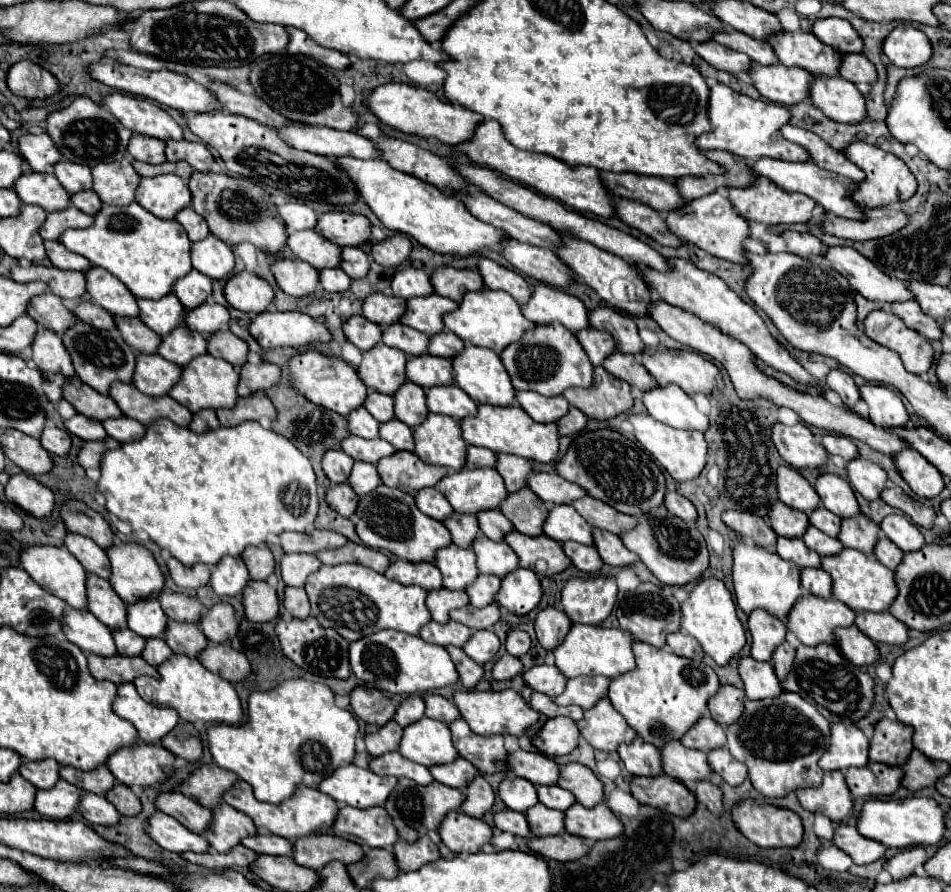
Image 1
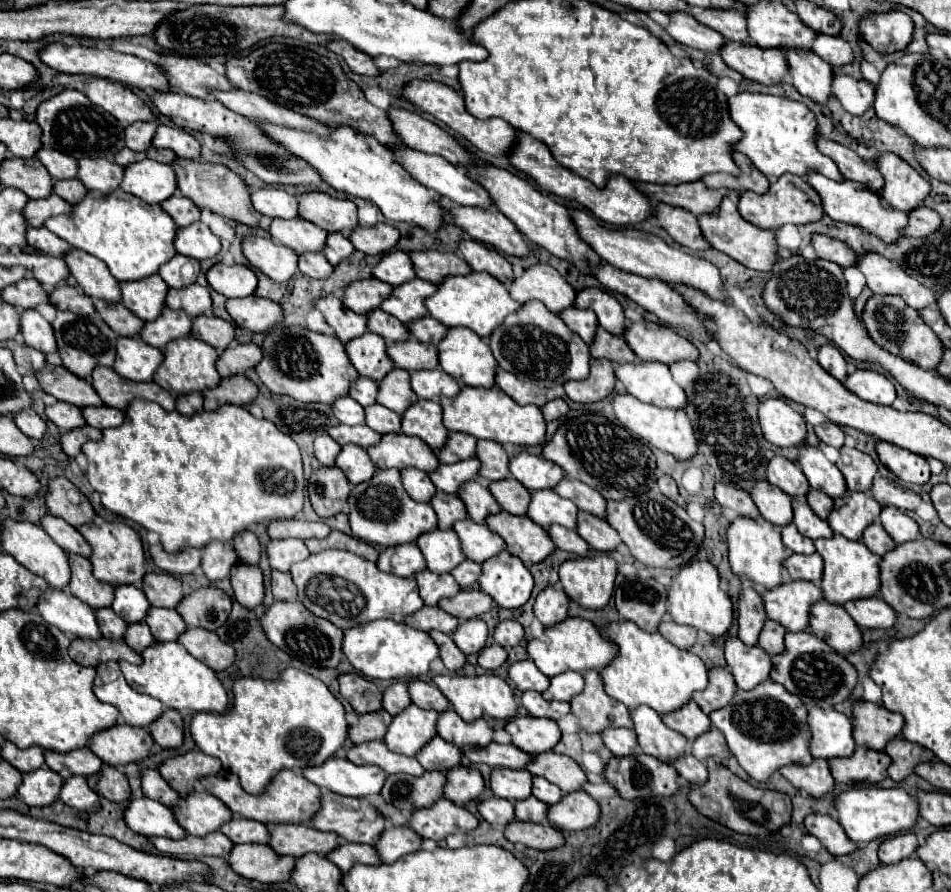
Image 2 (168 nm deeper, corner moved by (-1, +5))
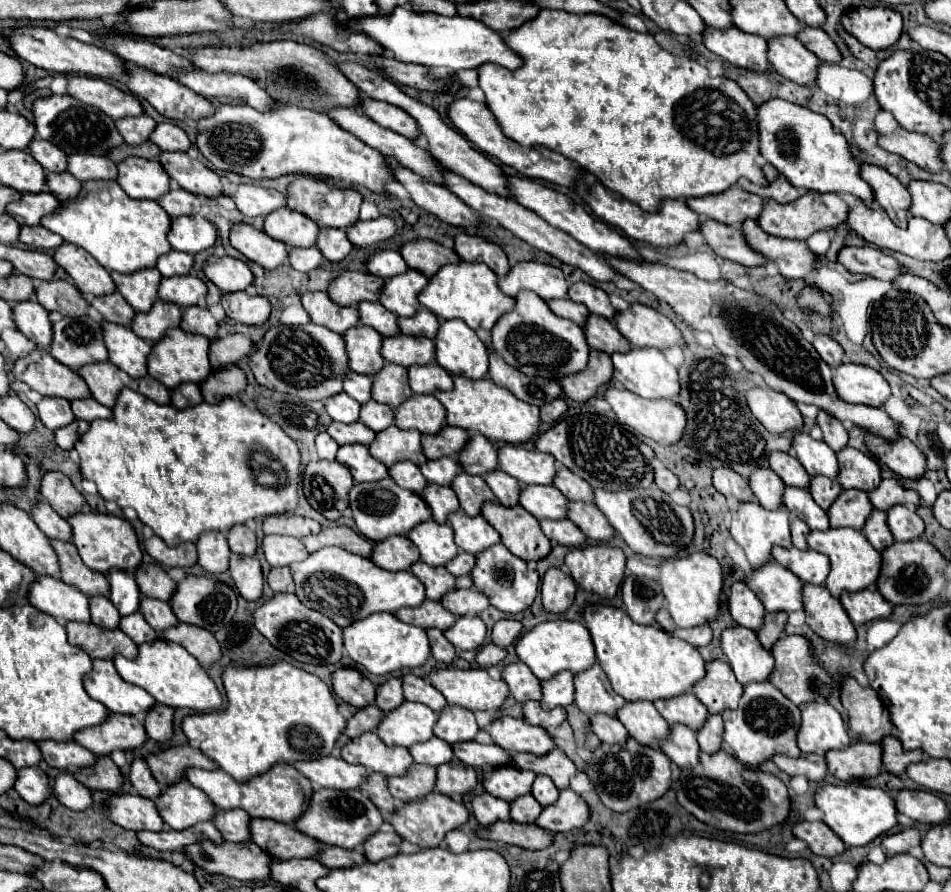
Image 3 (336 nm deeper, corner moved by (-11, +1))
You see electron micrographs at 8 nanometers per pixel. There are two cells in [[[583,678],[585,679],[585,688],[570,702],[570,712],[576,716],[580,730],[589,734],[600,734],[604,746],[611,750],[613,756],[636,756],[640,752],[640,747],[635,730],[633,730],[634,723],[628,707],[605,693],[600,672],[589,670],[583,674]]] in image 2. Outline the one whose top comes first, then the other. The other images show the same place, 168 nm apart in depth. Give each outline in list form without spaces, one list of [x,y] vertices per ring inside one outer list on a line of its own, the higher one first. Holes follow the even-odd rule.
[[[589,670],[583,674],[585,688],[571,700],[571,713],[576,716],[580,730],[600,734],[613,728],[633,728],[631,712],[605,693],[600,672]]]
[[[613,728],[603,730],[600,733],[604,746],[608,747],[616,757],[636,756],[640,752],[637,735],[633,728]]]

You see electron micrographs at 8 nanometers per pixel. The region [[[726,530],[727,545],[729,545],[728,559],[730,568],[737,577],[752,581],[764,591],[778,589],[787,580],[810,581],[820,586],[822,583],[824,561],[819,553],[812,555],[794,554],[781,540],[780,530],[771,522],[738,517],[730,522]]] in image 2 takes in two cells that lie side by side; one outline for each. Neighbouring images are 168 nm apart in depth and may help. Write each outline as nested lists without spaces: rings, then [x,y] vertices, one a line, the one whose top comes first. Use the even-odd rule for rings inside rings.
[[[738,517],[730,522],[726,530],[727,545],[729,545],[728,559],[730,568],[737,577],[752,581],[759,585],[764,591],[778,589],[780,585],[786,584],[787,576],[784,561],[794,555],[781,540],[780,530],[773,526],[771,522],[762,522],[754,519]]]
[[[819,553],[812,555],[794,554],[784,561],[787,580],[810,581],[820,586],[822,583],[824,561]]]

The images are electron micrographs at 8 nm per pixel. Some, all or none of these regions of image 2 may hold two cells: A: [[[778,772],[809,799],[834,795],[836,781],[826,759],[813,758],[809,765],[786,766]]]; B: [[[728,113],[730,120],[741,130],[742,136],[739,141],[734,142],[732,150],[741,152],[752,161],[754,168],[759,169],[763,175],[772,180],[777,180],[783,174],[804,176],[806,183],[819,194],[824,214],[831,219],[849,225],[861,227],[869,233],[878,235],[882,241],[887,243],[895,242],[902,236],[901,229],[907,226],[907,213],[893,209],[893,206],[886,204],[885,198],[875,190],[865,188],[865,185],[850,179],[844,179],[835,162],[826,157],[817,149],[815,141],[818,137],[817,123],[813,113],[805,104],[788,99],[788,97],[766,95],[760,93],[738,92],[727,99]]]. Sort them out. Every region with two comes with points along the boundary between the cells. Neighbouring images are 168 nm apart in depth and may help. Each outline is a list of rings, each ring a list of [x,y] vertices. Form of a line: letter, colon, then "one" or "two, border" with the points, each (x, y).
A: one
B: two, border (803, 175), (809, 170), (816, 170), (835, 180), (843, 179)

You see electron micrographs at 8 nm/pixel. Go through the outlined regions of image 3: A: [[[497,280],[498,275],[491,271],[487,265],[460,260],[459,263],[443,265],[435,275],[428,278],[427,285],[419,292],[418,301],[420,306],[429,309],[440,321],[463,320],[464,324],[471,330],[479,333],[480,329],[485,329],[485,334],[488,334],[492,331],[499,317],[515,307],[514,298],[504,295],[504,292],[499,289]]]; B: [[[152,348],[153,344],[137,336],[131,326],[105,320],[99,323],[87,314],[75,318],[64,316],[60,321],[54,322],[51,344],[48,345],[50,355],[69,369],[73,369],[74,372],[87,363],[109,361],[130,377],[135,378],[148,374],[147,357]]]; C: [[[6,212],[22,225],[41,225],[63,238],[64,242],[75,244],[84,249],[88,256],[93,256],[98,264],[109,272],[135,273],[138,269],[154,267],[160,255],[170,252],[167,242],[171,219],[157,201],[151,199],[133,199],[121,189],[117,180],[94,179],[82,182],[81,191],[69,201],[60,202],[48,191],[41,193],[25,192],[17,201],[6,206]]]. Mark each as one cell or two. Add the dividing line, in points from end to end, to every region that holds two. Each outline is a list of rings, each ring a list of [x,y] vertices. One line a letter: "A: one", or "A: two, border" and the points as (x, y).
A: one
B: two, border (101, 323), (102, 341), (108, 360)
C: two, border (60, 202), (39, 221), (40, 224)

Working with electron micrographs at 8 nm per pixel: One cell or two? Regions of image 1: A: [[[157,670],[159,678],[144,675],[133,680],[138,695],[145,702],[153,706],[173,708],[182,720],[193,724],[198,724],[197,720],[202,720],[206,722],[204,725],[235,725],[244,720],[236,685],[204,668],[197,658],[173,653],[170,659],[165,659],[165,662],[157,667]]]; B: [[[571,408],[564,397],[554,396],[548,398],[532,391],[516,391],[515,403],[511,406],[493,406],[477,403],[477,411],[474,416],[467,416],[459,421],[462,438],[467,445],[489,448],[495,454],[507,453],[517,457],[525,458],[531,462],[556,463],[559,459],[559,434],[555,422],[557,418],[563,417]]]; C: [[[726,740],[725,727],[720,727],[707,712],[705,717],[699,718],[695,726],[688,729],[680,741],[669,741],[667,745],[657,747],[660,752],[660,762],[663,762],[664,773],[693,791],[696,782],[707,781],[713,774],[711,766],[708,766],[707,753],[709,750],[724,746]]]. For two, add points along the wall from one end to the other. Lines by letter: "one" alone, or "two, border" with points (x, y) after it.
A: one
B: two, border (514, 404), (518, 405), (537, 421), (554, 423)
C: two, border (679, 742), (687, 747), (700, 749), (706, 753)

